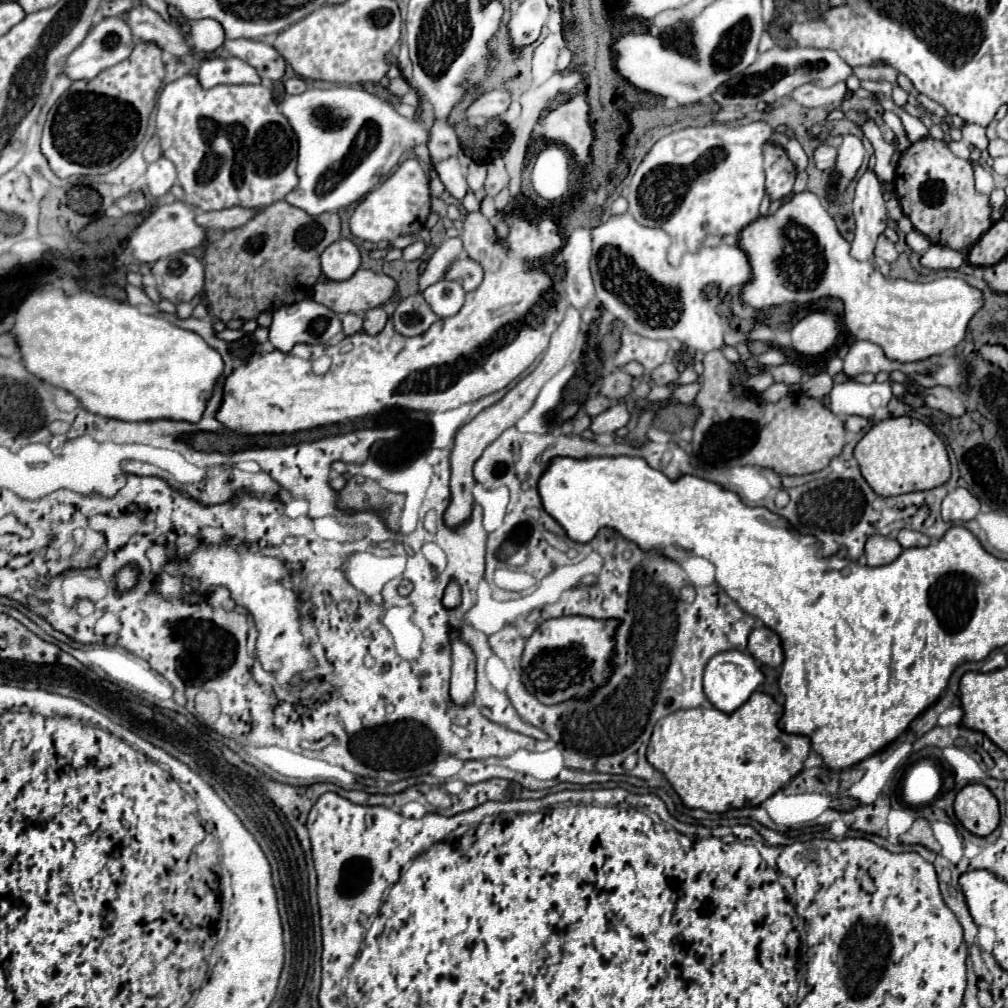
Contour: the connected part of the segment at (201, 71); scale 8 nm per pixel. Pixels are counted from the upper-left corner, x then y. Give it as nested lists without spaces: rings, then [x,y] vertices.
[[[218,56],[206,60],[198,68],[198,78],[204,88],[212,88],[218,84],[260,84],[260,76],[256,74],[256,70],[236,56]]]

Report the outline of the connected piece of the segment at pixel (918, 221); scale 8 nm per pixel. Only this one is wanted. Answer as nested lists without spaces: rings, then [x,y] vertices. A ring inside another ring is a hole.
[[[922,138],[900,154],[894,174],[894,192],[902,212],[912,220],[914,228],[930,238],[932,244],[952,250],[964,250],[992,226],[988,196],[974,190],[974,168],[950,152],[942,140]]]

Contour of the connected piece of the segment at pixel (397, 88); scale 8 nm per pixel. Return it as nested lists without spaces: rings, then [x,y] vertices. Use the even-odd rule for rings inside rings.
[[[400,76],[400,78],[394,78],[394,80],[390,80],[390,84],[388,84],[388,90],[392,92],[392,94],[396,94],[396,96],[404,96],[406,92],[410,92],[412,90],[412,86]]]

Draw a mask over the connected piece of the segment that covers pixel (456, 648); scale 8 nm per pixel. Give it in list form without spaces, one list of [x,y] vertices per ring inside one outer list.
[[[452,632],[452,680],[450,698],[458,706],[472,702],[476,692],[476,660],[468,644],[464,644],[456,632]]]

